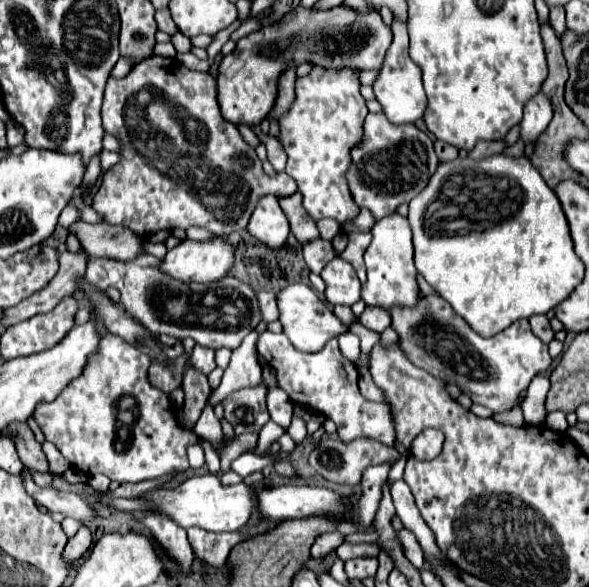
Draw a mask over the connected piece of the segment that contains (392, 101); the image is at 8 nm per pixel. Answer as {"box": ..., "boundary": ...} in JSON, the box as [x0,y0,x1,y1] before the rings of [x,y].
{"box":[374,19,428,123],"boundary":[[[394,19],[392,31],[394,31],[394,41],[390,45],[390,51],[386,53],[386,63],[380,69],[378,81],[374,83],[374,93],[376,93],[376,99],[380,101],[380,105],[384,107],[384,115],[392,123],[414,123],[424,115],[426,105],[428,105],[428,99],[426,99],[426,93],[422,87],[422,69],[410,59],[406,25]]]}

